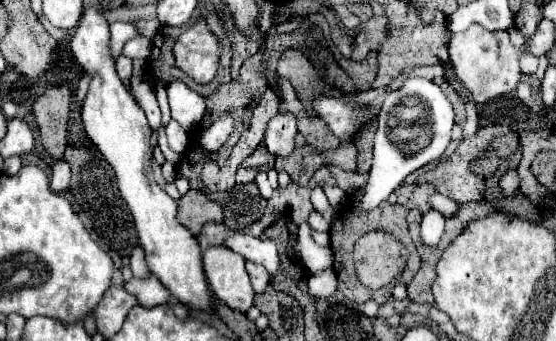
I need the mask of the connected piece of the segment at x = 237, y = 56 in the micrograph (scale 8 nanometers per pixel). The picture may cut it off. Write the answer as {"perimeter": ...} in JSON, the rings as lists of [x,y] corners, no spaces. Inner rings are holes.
{"perimeter":[[[236,28],[228,30],[228,38],[230,38],[230,44],[232,44],[232,66],[230,66],[230,72],[232,72],[232,78],[236,78],[238,76],[238,68],[242,66],[242,62],[246,58],[250,58],[252,54],[256,54],[258,46],[254,42],[248,42],[246,38],[242,38]]]}

